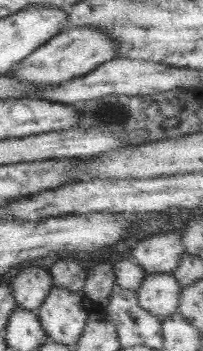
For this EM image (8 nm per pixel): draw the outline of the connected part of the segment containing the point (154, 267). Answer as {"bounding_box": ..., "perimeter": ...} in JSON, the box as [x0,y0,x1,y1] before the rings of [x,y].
{"bounding_box":[131,230,185,274],"perimeter":[[[159,230],[152,238],[146,238],[132,248],[131,257],[146,274],[172,274],[184,257],[185,248],[181,234],[172,230]]]}

